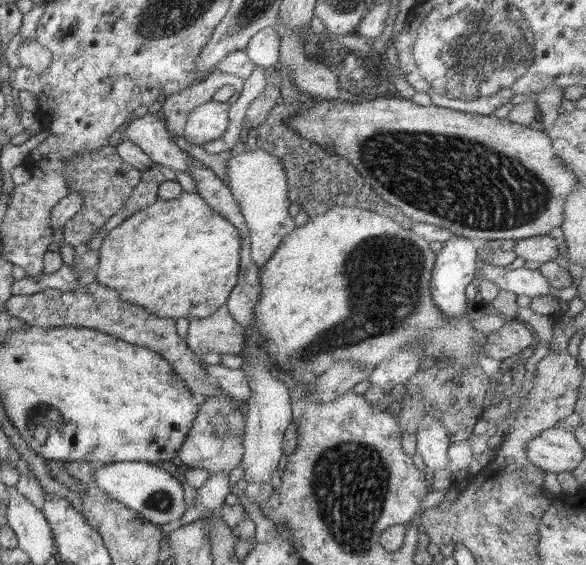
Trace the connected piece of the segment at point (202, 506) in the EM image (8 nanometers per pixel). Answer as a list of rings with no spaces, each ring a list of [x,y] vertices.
[[[230,473],[212,474],[208,481],[200,489],[197,489],[198,493],[194,503],[188,505],[177,523],[167,526],[166,533],[168,533],[168,529],[200,521],[213,509],[219,511],[226,496],[230,494],[230,489]]]

